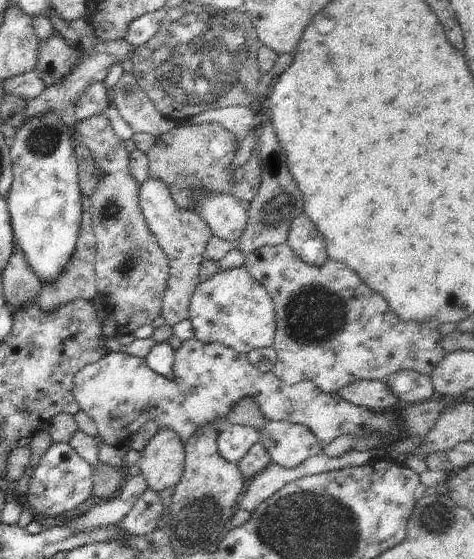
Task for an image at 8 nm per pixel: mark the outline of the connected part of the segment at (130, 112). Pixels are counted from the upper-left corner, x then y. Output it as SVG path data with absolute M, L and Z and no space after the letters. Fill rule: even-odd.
M123 72L117 84L110 88L109 95L112 104L134 133L146 132L159 137L178 125L154 108L131 72Z

